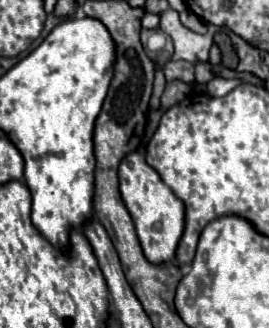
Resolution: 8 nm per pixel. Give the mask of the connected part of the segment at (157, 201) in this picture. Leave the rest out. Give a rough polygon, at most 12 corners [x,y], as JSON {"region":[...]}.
{"region":[[124,155],[120,195],[150,263],[172,261],[184,203],[144,161]]}

